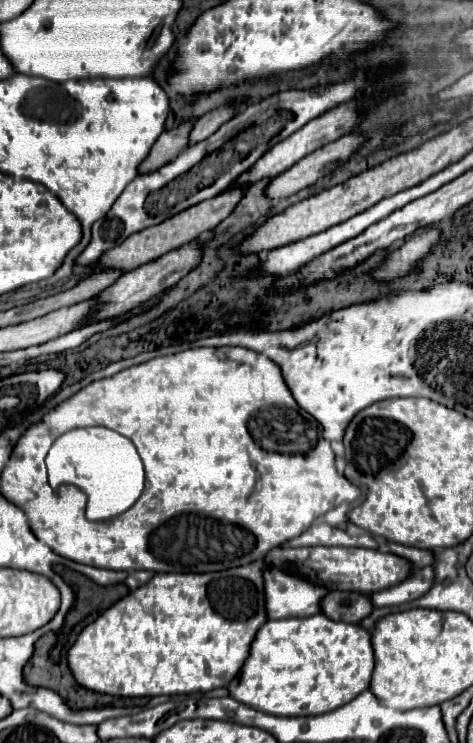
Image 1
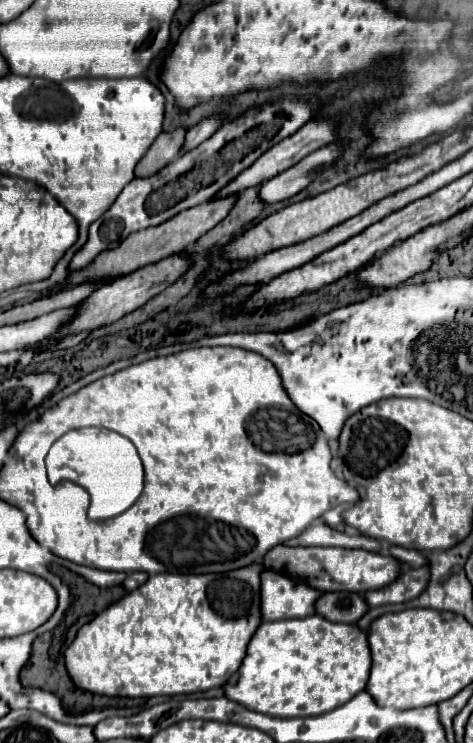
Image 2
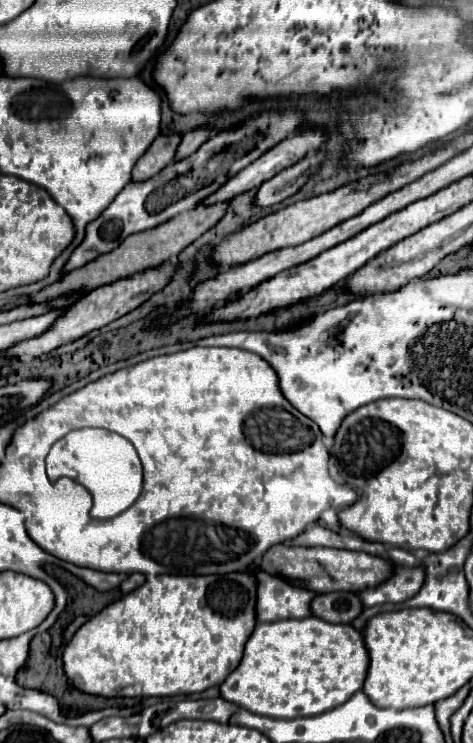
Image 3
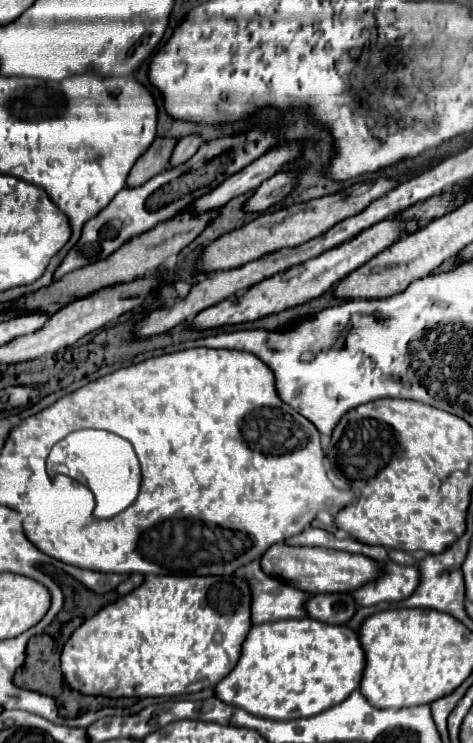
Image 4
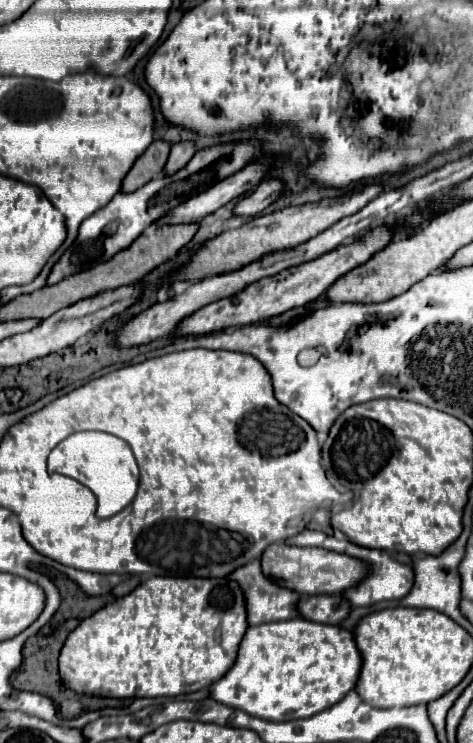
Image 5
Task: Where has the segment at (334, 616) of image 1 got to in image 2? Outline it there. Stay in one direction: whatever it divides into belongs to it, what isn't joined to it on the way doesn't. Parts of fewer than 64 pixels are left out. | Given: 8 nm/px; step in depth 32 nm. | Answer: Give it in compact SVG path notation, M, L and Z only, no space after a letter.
M324 592L314 608L318 616L344 624L354 624L368 610L364 598L356 592Z

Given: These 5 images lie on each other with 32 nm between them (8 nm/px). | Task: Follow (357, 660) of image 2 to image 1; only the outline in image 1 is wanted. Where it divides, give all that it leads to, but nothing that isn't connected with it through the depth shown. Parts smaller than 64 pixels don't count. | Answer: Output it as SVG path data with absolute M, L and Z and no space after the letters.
M324 614L308 618L268 620L250 644L250 654L236 680L228 684L230 698L276 716L314 716L336 710L368 690L374 668L370 632L358 624L334 622Z

